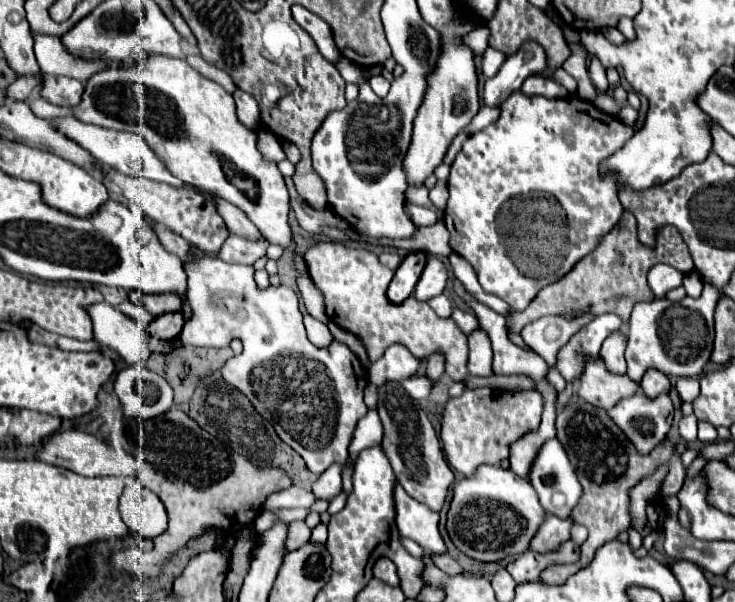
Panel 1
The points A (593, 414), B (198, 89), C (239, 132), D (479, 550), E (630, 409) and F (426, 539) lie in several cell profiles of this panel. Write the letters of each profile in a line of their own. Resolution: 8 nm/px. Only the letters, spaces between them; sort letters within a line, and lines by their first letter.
A
B C
D
E
F

